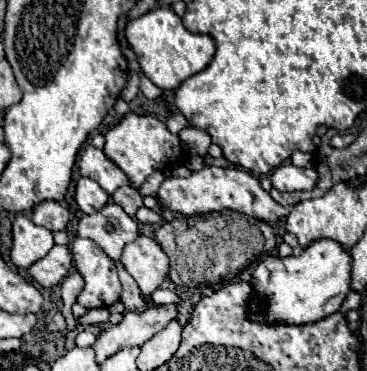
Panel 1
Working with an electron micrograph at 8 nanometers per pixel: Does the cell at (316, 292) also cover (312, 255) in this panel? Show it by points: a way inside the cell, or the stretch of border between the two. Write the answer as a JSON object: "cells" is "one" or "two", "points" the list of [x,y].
{"cells":"one","points":[[309,274]]}

